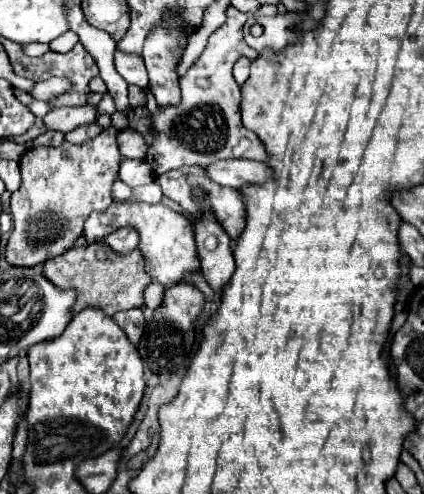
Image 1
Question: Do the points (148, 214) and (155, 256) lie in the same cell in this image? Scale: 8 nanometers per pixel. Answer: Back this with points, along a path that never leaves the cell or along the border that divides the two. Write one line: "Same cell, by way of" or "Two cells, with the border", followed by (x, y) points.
Same cell, by way of (153, 235)

